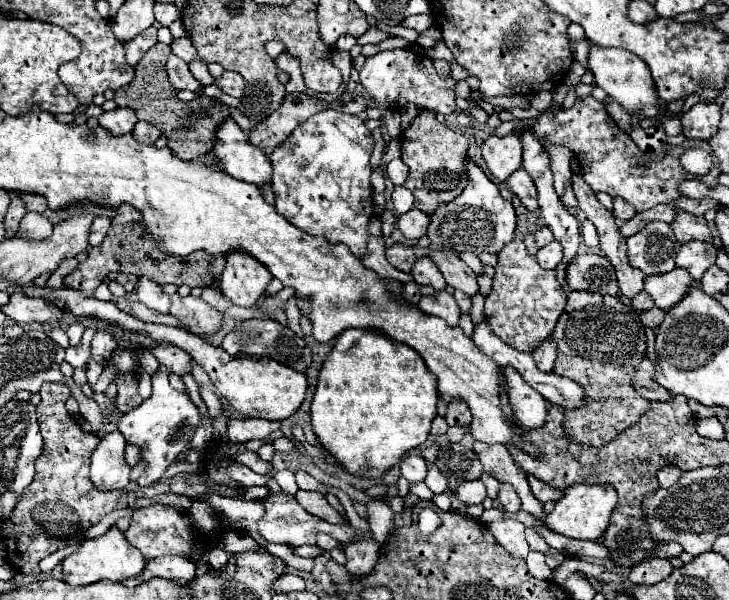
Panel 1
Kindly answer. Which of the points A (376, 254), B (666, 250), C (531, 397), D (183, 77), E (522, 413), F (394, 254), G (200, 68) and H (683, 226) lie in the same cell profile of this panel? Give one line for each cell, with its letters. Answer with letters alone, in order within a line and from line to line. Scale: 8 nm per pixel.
A
B
C E
D
F
G
H

